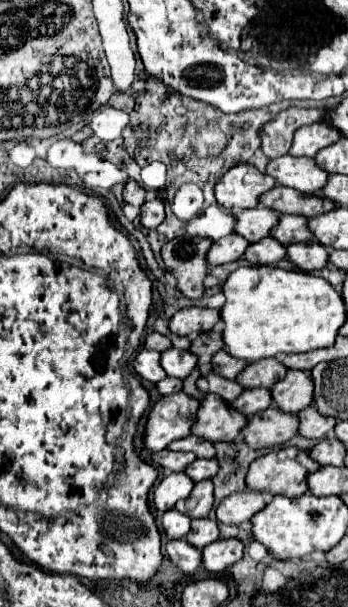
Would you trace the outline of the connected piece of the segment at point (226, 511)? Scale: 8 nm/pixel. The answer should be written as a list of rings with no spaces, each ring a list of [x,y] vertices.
[[[243,490],[235,492],[221,500],[217,506],[217,520],[223,524],[241,524],[249,520],[253,514],[257,514],[261,508],[265,508],[265,500],[261,492]]]

